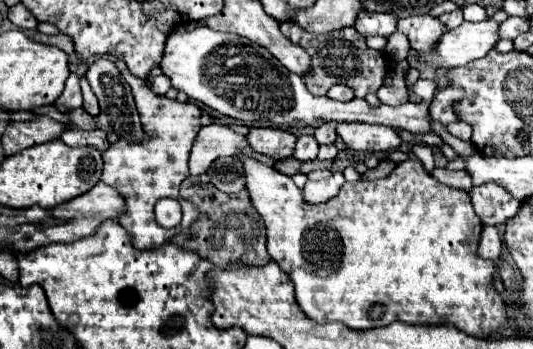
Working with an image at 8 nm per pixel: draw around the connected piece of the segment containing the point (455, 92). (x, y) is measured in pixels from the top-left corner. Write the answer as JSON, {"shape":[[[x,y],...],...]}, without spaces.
{"shape":[[[453,86],[441,88],[441,90],[435,94],[435,98],[433,98],[431,106],[429,106],[431,118],[437,120],[437,122],[441,122],[441,124],[451,124],[451,122],[455,122],[455,120],[457,120],[457,114],[455,114],[453,106],[457,104],[457,100],[461,100],[461,96],[463,96],[461,88],[453,88]]]}

